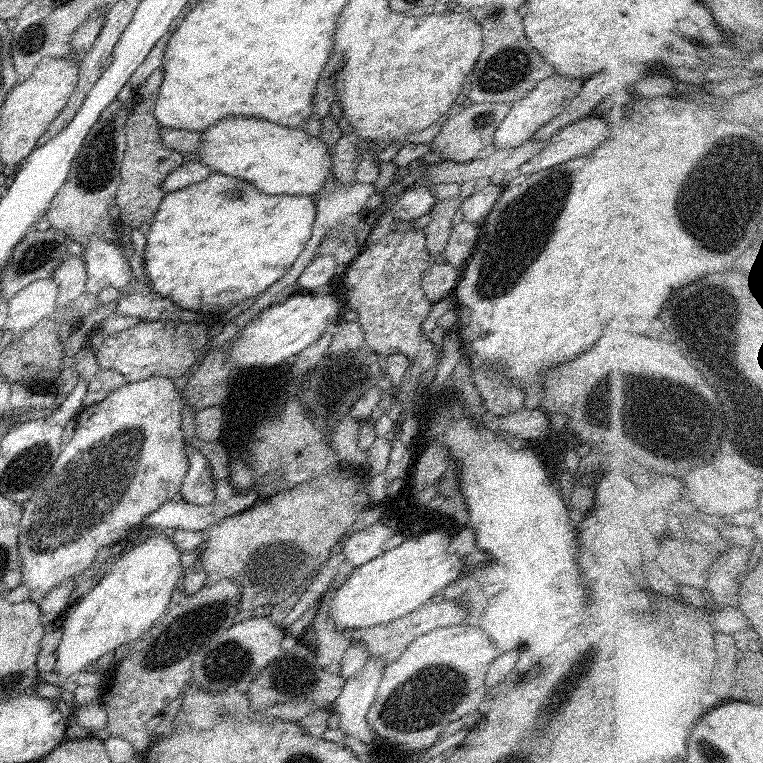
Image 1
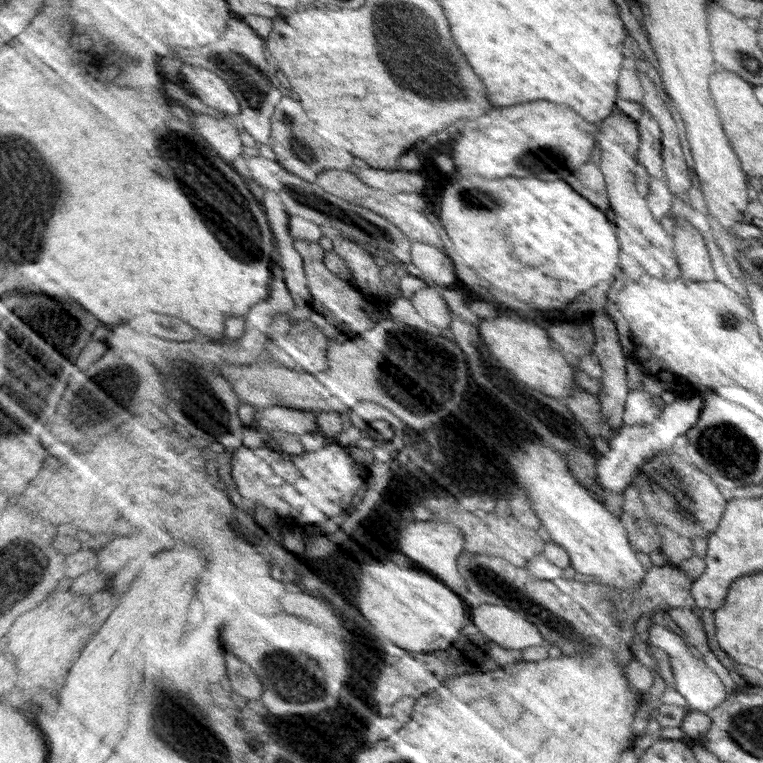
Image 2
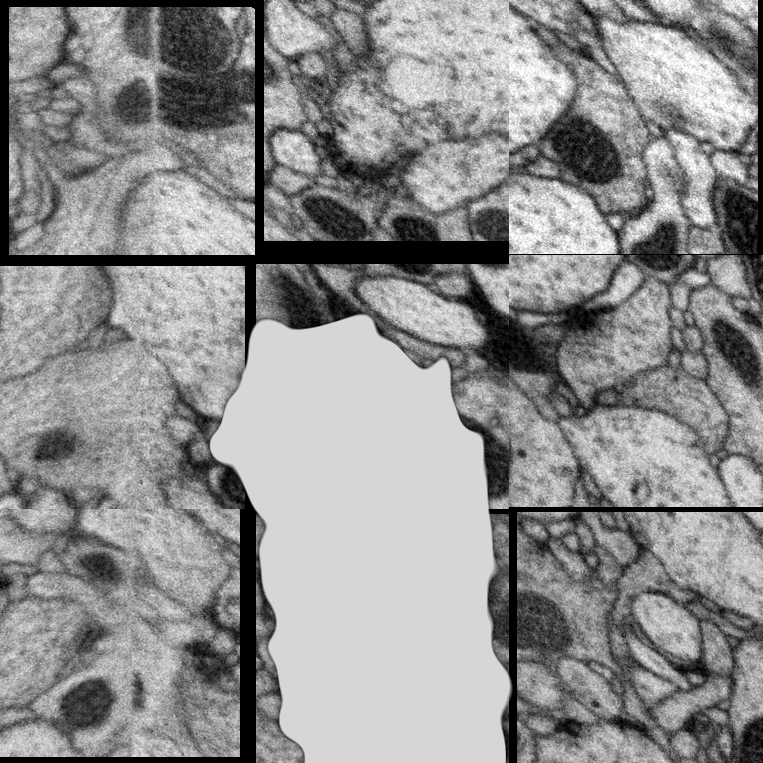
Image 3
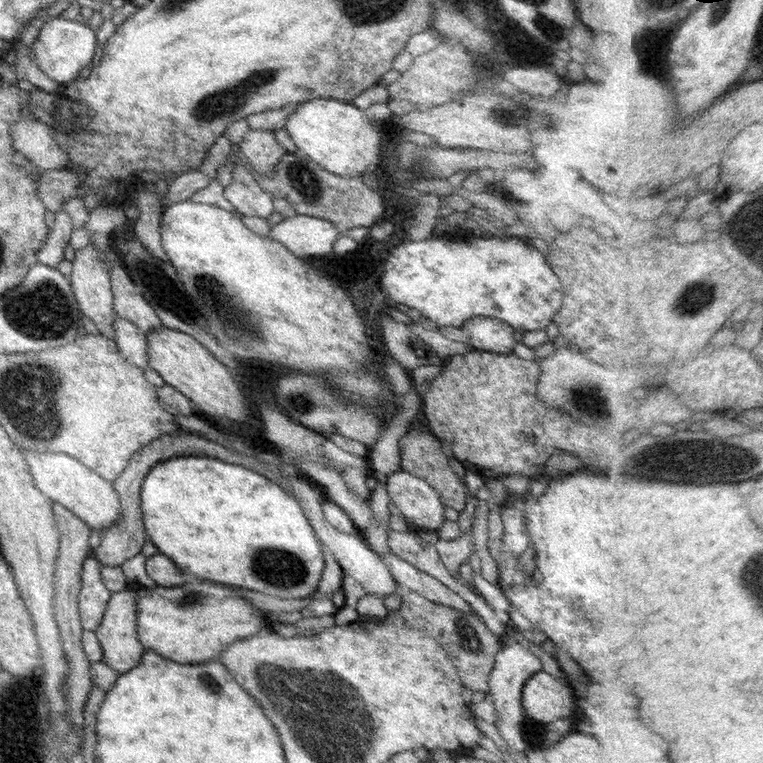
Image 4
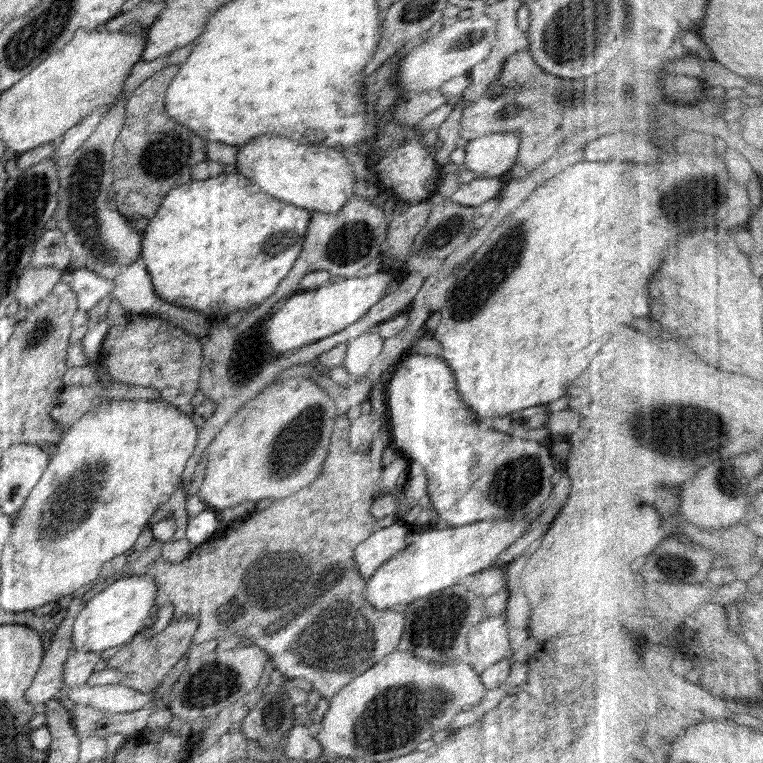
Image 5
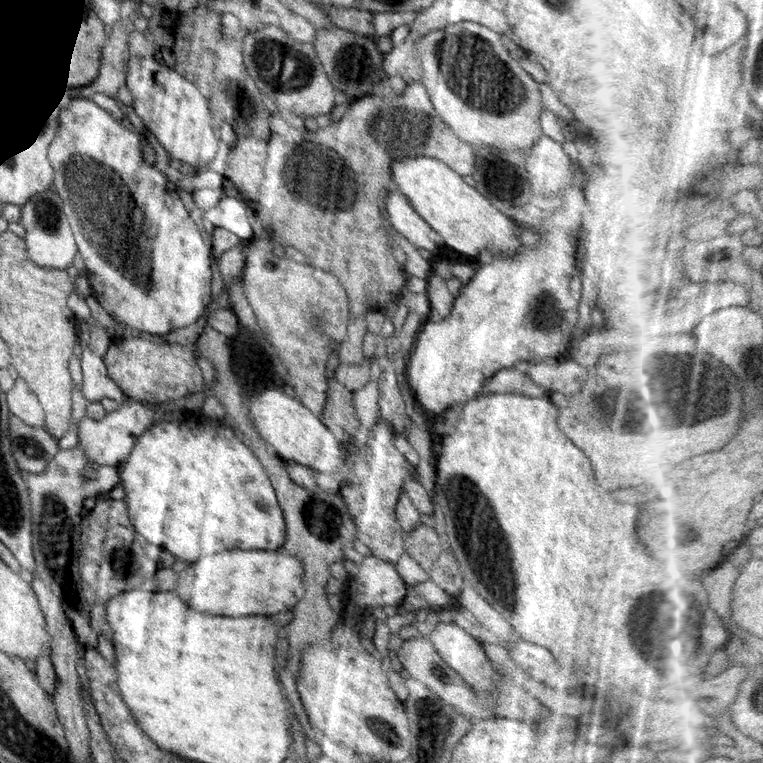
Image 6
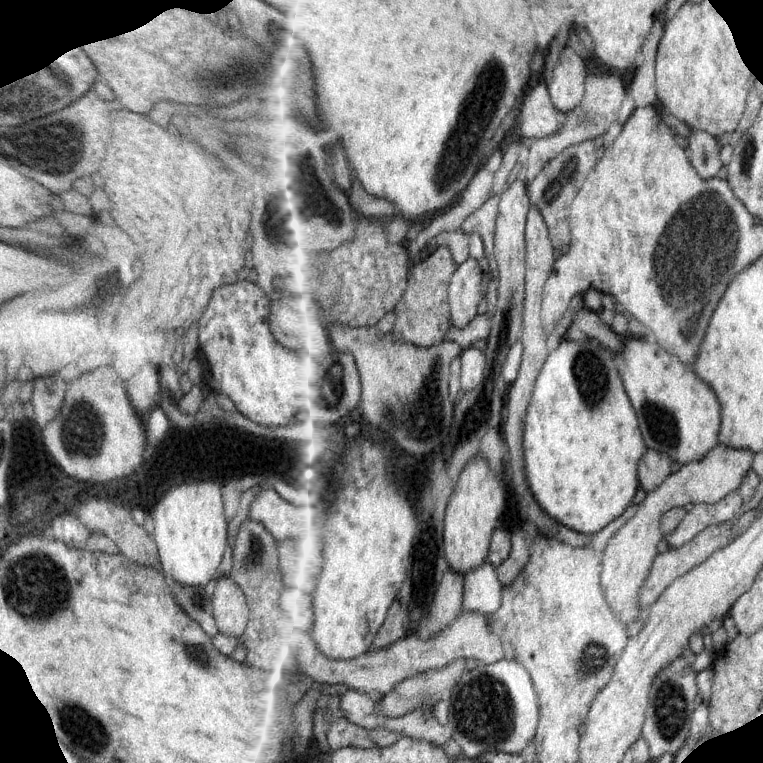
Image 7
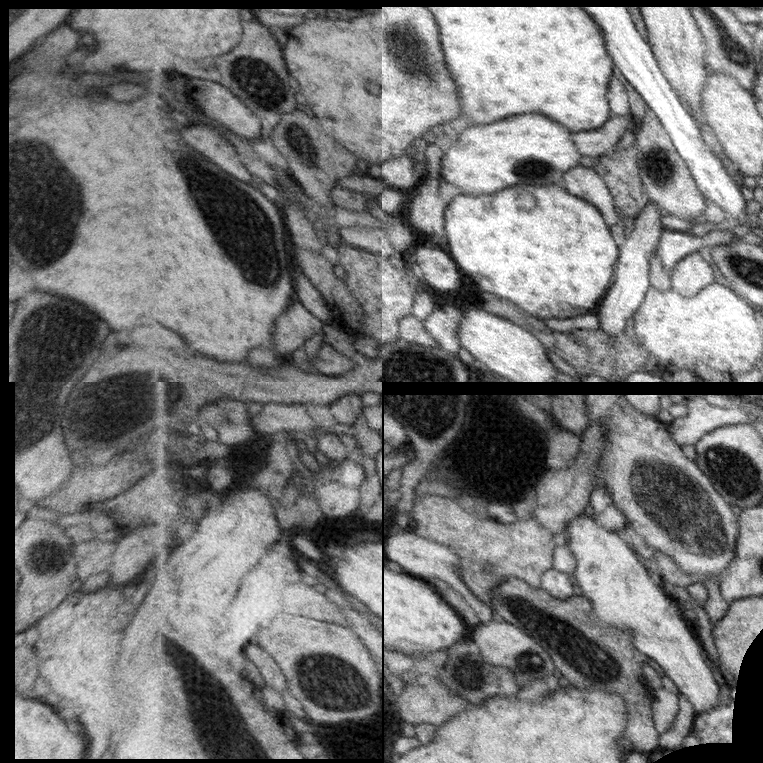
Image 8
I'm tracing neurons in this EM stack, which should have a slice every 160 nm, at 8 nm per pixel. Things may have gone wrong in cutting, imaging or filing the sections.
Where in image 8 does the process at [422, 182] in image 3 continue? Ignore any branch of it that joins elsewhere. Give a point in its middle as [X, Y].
[530, 150]

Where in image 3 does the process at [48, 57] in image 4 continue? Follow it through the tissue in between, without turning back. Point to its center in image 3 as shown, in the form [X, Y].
[673, 628]

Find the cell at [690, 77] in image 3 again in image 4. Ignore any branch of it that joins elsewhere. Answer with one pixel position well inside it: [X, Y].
[1, 615]

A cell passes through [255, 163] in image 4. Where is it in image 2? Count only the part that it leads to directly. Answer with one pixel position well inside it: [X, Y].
[511, 630]

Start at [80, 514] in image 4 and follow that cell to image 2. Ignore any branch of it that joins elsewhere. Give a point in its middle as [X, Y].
[644, 236]

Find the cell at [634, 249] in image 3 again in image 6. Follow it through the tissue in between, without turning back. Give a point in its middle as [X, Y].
[56, 495]

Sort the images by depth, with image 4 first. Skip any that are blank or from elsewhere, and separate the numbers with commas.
4, 7, 2, 8, 1, 6, 5, 3

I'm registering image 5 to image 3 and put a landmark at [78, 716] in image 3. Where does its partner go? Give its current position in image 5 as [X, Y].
[669, 723]

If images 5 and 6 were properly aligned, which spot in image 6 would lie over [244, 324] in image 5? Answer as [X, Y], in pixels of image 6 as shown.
[237, 417]

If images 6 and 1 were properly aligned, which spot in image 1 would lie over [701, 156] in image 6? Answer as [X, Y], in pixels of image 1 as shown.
[650, 661]

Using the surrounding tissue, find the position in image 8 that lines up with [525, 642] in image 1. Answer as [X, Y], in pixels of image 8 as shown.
[252, 637]

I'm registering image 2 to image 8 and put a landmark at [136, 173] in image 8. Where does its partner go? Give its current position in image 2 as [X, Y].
[127, 165]

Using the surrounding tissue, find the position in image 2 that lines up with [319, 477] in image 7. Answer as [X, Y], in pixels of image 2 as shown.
[445, 481]

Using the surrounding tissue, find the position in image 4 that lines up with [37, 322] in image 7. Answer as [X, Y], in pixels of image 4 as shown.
[610, 116]

